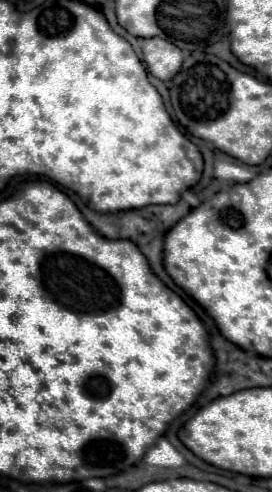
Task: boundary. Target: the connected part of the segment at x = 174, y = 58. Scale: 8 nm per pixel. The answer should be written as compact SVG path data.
M146 39L142 47L147 70L160 81L170 81L182 67L182 51L166 39Z

